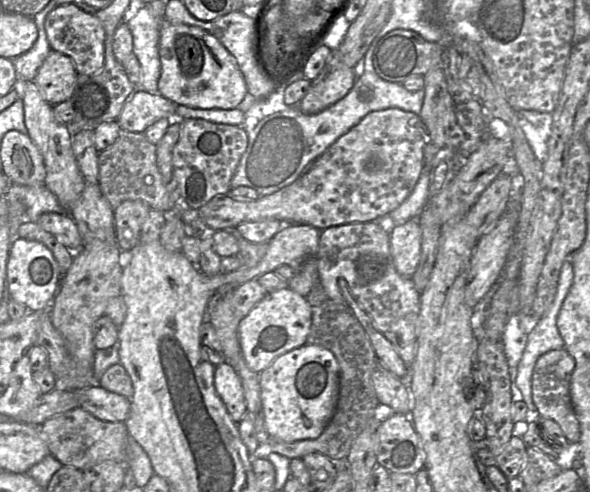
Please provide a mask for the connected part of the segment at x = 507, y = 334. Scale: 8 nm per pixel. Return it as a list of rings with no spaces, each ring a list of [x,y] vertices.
[[[513,315],[506,324],[503,335],[503,345],[508,364],[509,375],[511,378],[514,400],[516,395],[518,395],[518,389],[514,382],[517,376],[519,363],[526,346],[526,342],[527,334],[520,327],[520,317],[519,315]]]

